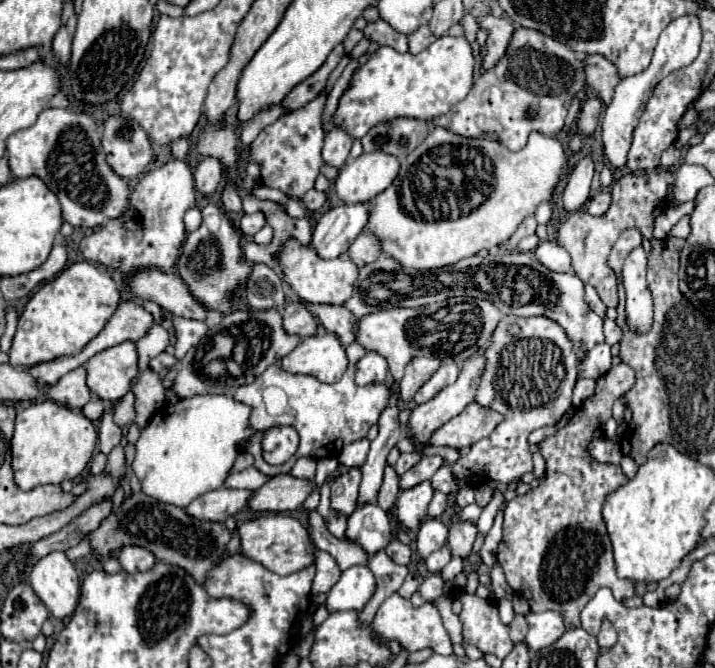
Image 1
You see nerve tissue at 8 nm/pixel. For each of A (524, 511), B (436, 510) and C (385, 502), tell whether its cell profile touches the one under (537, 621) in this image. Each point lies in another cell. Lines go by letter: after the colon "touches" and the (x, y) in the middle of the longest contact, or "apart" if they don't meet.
A: touches (553, 610)
B: apart
C: apart

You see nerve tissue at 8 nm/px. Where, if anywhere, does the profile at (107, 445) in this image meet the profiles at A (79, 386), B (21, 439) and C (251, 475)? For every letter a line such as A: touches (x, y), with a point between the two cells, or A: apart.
A: apart
B: touches (98, 436)
C: apart

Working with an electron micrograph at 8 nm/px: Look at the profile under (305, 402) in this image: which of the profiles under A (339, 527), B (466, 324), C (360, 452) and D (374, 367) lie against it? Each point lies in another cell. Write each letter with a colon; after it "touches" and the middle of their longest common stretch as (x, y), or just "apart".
A: apart
B: touches (361, 345)
C: touches (349, 443)
D: touches (355, 373)

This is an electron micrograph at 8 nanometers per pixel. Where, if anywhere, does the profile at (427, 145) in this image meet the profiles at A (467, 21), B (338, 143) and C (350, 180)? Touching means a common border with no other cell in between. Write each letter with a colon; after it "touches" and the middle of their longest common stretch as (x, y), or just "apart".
A: apart
B: apart
C: touches (390, 184)

